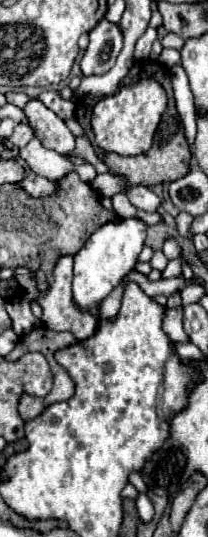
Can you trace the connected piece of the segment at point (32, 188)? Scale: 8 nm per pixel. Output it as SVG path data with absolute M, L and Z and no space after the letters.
M30 173L26 179L22 179L18 183L30 197L42 197L42 195L54 195L54 191L58 189L56 183L52 183L50 179L44 179L36 173Z

